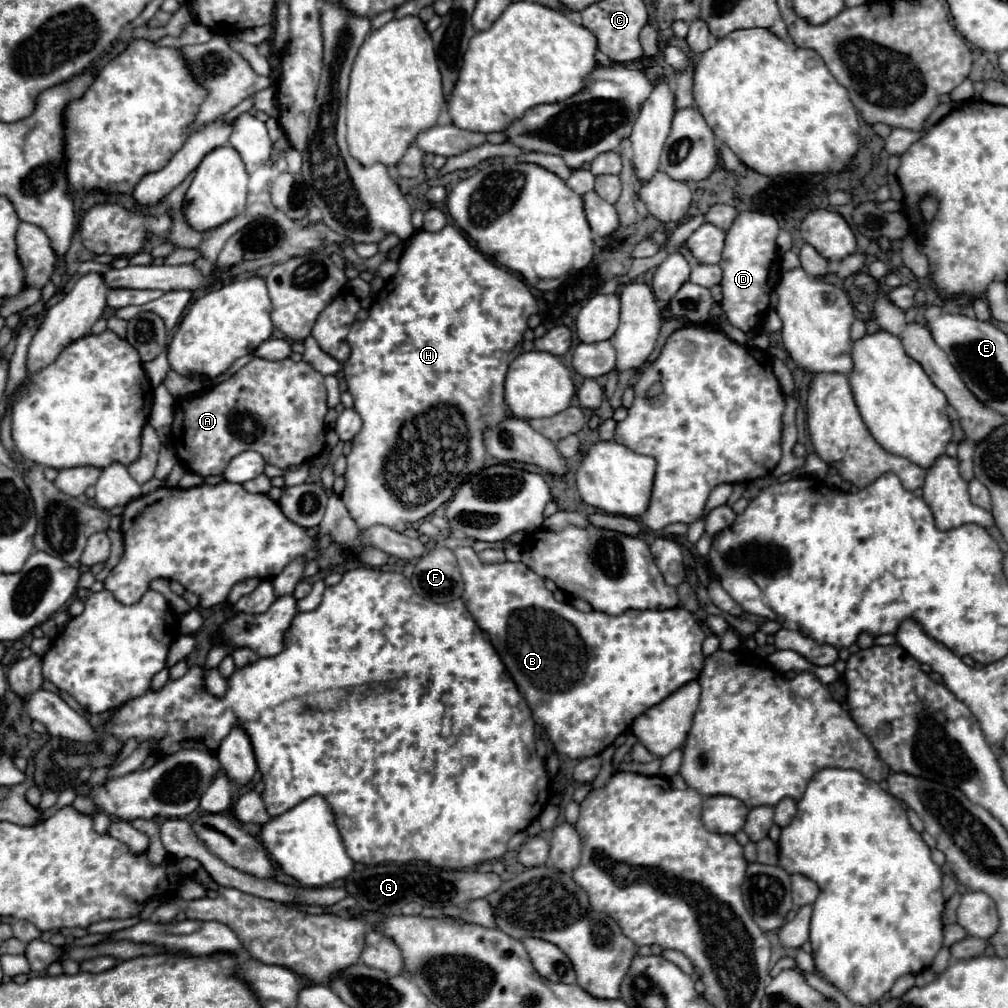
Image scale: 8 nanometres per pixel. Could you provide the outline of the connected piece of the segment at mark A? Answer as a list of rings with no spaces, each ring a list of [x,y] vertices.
[[[253,358],[249,364],[245,364],[237,374],[233,374],[229,380],[213,386],[211,390],[199,394],[199,396],[193,396],[191,400],[181,400],[175,408],[175,416],[173,416],[173,426],[171,426],[171,446],[175,448],[177,452],[177,458],[183,462],[183,466],[187,470],[191,470],[193,474],[199,474],[199,476],[211,476],[211,474],[221,474],[225,472],[227,464],[231,462],[231,458],[235,458],[237,454],[245,452],[245,450],[253,450],[253,452],[259,452],[267,464],[273,464],[281,470],[285,468],[291,468],[291,466],[299,466],[307,460],[311,460],[313,456],[321,454],[325,450],[325,422],[323,422],[323,416],[327,414],[327,392],[325,392],[325,384],[323,384],[323,374],[319,374],[317,370],[313,370],[307,362],[295,362],[291,358],[285,358],[285,360],[279,360],[279,362],[271,362],[271,360],[261,360],[261,358]]]

